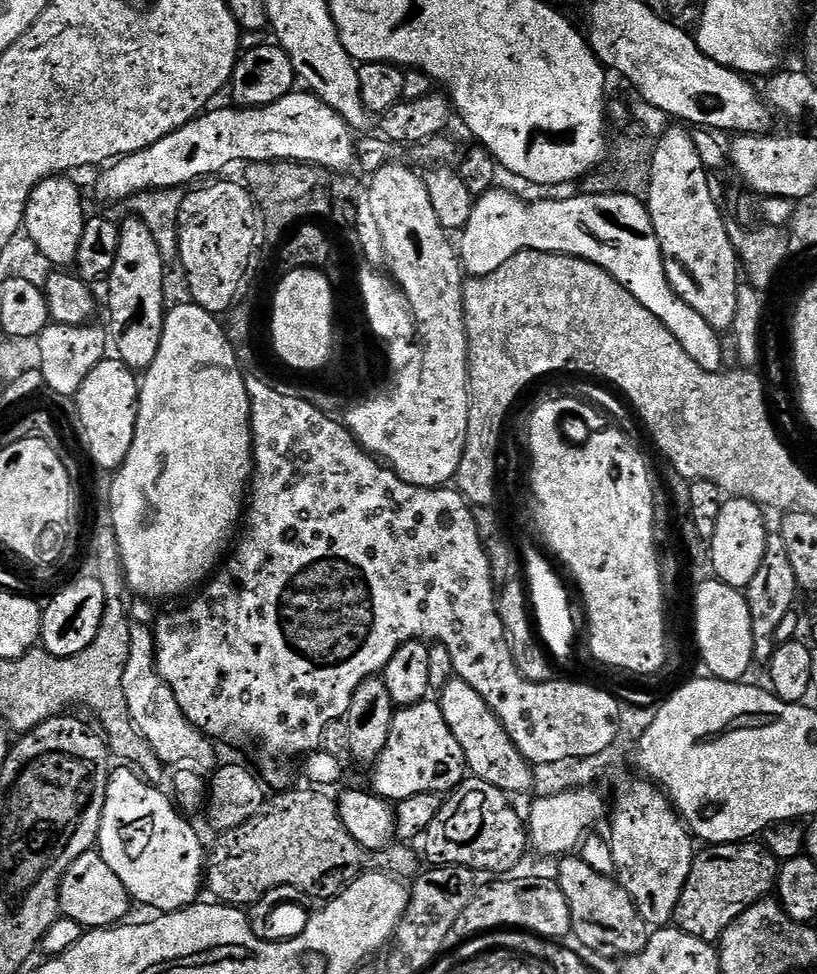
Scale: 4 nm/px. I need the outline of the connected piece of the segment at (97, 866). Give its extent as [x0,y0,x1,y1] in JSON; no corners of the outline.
[60,850,134,930]

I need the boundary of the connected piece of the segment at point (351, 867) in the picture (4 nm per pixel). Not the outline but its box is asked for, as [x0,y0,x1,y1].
[205,788,368,908]

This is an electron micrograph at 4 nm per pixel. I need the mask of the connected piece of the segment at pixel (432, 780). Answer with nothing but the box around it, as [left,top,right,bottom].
[371,698,466,802]

